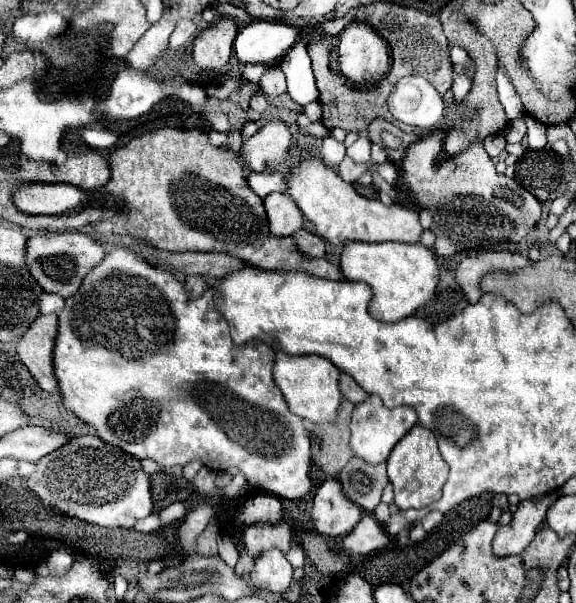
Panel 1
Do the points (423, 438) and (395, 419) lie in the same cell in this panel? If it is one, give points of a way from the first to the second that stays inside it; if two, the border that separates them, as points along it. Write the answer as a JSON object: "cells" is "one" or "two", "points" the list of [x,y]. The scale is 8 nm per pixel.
{"cells":"two","points":[[386,462],[389,458],[389,455],[391,454],[391,451],[393,450],[393,447],[395,447],[395,445],[415,425],[418,424]]}

